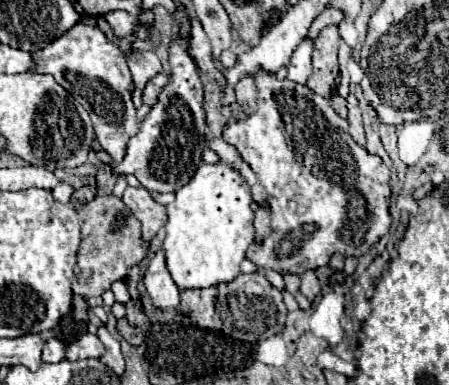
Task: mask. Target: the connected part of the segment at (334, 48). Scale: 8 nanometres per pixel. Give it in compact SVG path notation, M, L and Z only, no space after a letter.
M326 26L318 38L316 38L316 54L312 54L314 62L314 74L308 80L308 88L312 92L328 98L330 86L334 84L334 78L338 74L338 26Z

